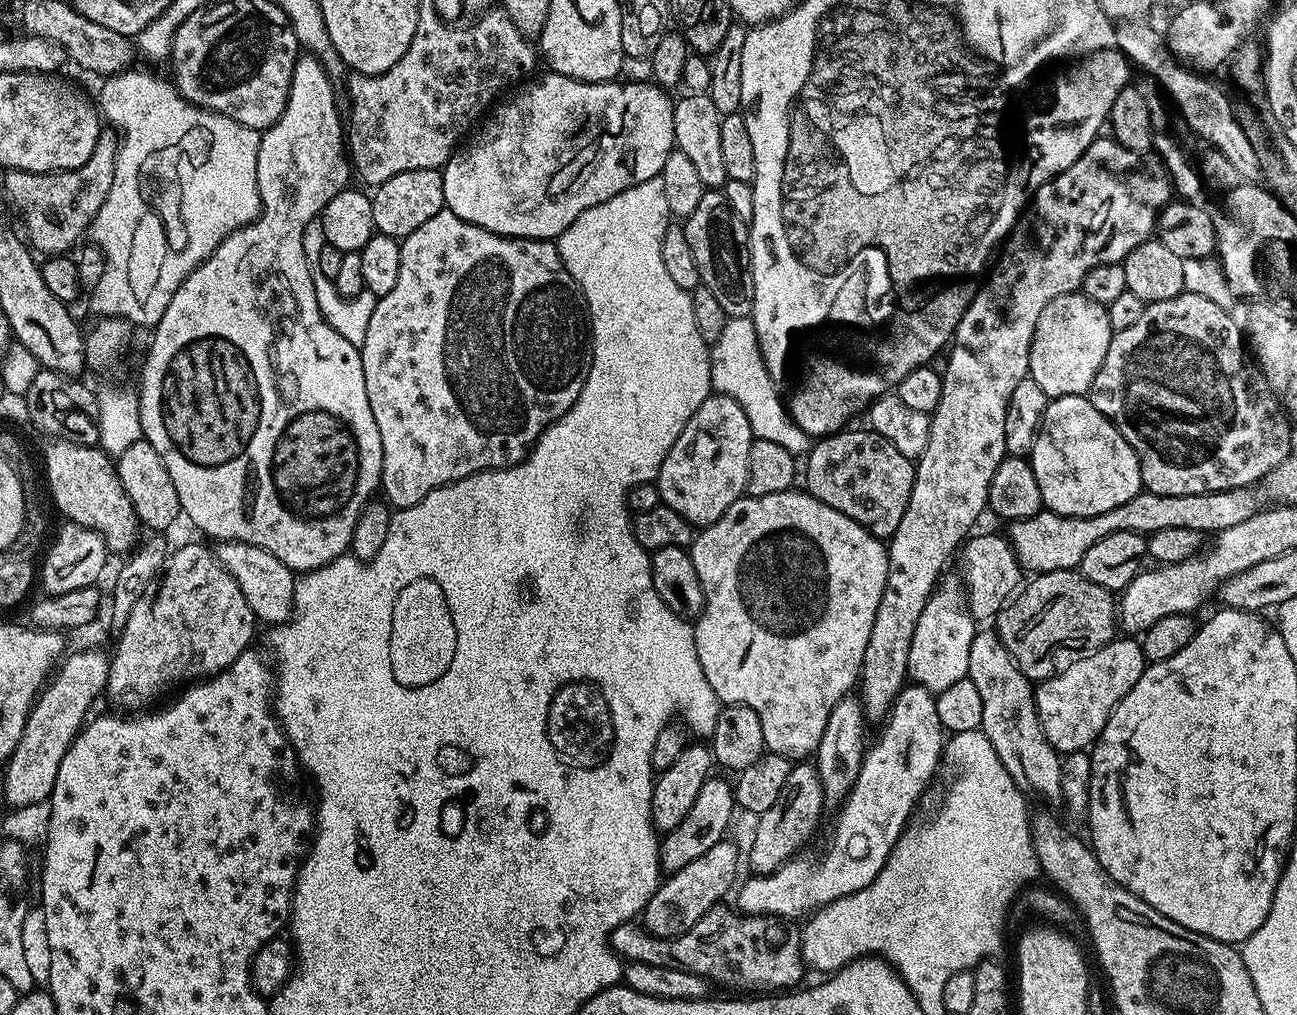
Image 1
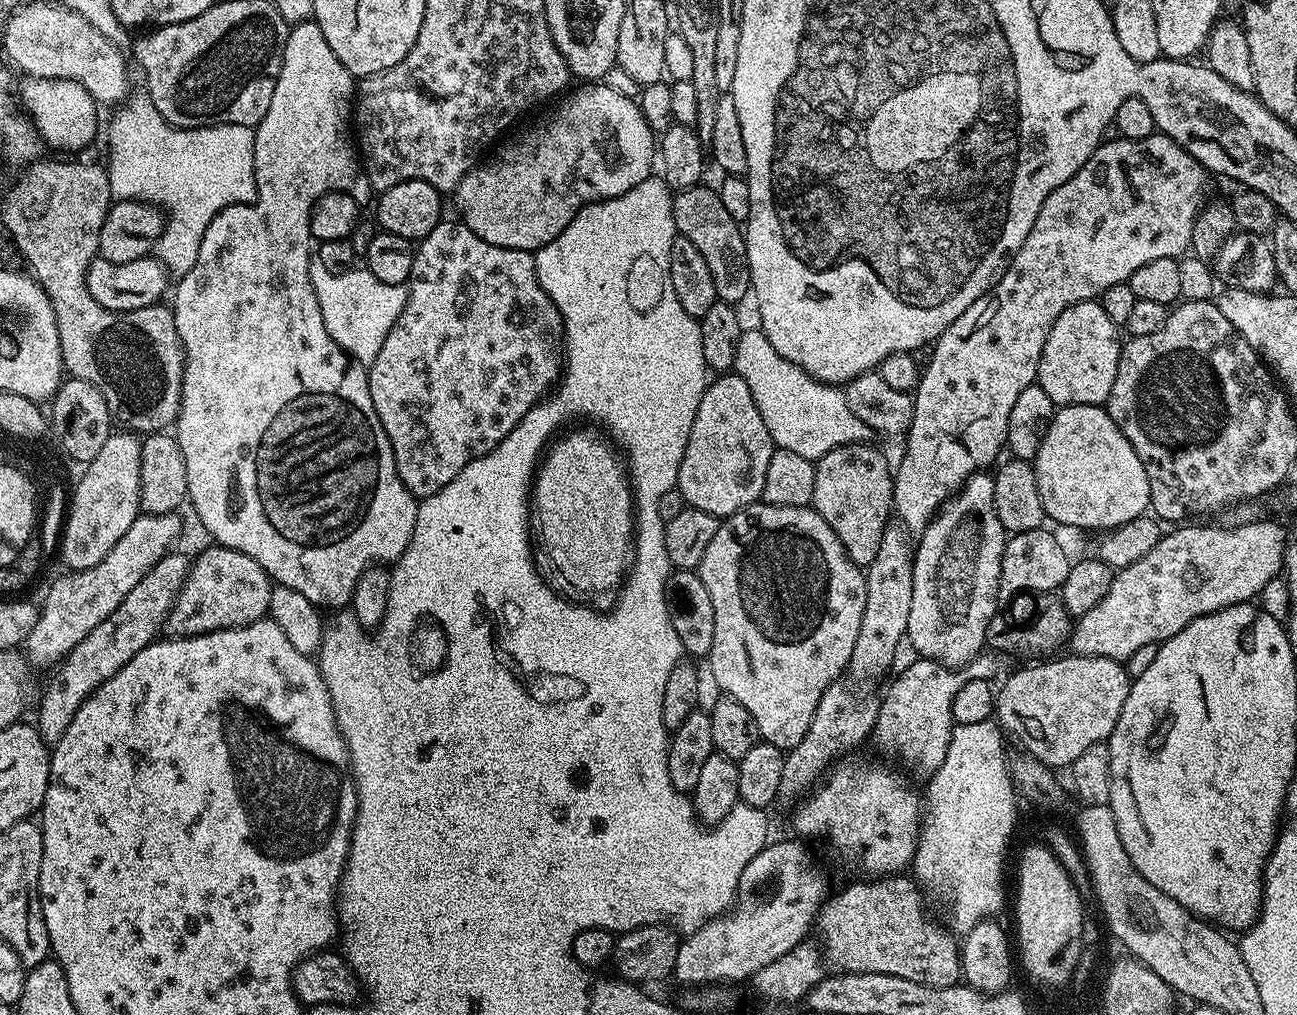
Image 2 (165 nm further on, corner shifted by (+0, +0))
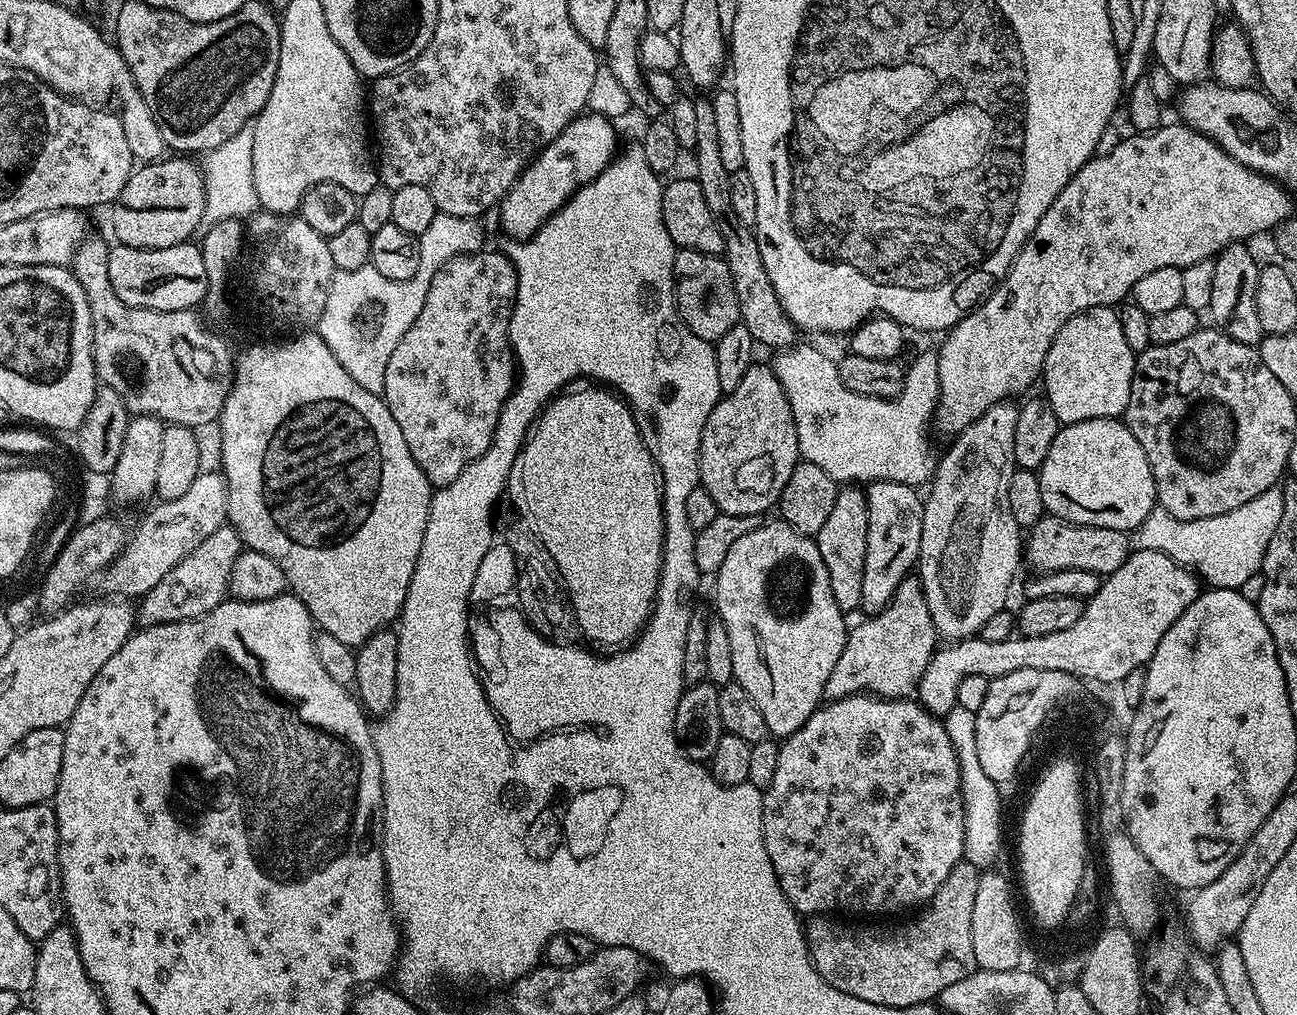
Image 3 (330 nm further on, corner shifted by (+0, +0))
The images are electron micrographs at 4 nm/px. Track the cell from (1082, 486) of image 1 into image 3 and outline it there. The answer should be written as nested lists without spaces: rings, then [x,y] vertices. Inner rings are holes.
[[[1094,418],[1063,425],[1054,442],[1050,442],[1050,451],[1040,463],[1038,475],[1045,513],[1070,524],[1106,526],[1110,530],[1131,533],[1133,528],[1140,525],[1142,518],[1146,518],[1146,514],[1157,507],[1156,483],[1150,470],[1150,462],[1142,446],[1138,446],[1138,438],[1130,434],[1128,425],[1120,418]]]

